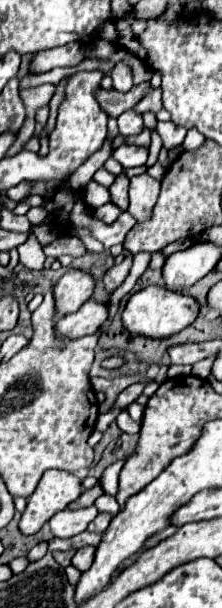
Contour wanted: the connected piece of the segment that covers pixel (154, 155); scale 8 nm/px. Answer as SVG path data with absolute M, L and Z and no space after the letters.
M156 130L151 131L151 140L152 141L148 149L149 151L148 161L145 164L147 168L150 168L152 165L154 165L157 162L160 150L162 148L162 140Z

